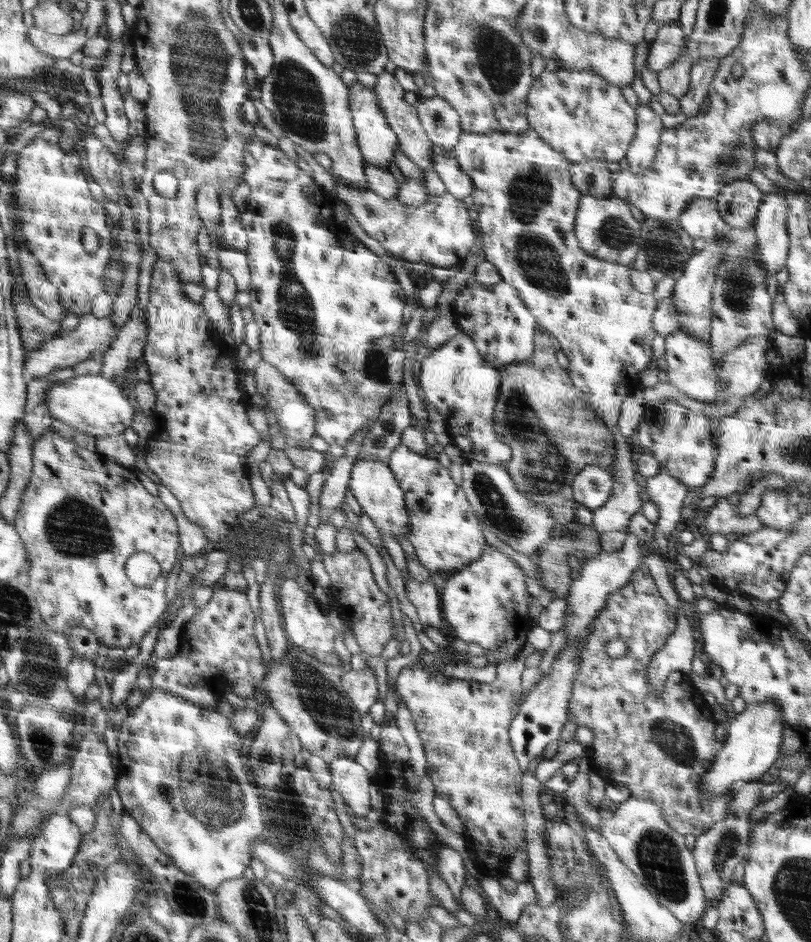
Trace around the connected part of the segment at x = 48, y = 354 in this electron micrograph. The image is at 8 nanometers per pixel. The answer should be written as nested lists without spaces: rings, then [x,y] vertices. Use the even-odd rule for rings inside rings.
[[[83,314],[79,317],[79,325],[76,329],[56,334],[51,339],[45,340],[39,349],[32,351],[25,363],[25,369],[32,375],[32,378],[42,378],[55,370],[77,365],[79,362],[92,356],[94,351],[100,351],[102,356],[109,349],[109,344],[115,340],[119,329],[108,318],[97,318],[90,314]]]

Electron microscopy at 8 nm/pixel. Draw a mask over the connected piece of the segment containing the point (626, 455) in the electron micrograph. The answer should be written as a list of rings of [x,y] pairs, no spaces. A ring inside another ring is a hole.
[[[530,128],[524,132],[461,133],[453,156],[462,171],[471,177],[474,190],[472,214],[478,221],[485,260],[494,264],[504,283],[512,285],[520,299],[534,315],[541,330],[550,332],[558,349],[569,358],[568,376],[585,395],[597,418],[604,421],[614,435],[615,468],[610,498],[593,511],[593,528],[600,534],[611,530],[625,530],[631,516],[643,505],[644,489],[636,481],[636,466],[628,449],[627,438],[618,429],[623,400],[636,389],[642,389],[639,374],[654,363],[652,343],[657,335],[652,326],[657,301],[634,289],[630,283],[631,265],[611,263],[588,254],[575,237],[575,219],[579,200],[578,189],[572,185],[572,162],[552,149],[540,135]]]

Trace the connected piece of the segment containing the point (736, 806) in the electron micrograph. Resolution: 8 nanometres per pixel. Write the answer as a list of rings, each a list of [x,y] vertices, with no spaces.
[[[780,776],[774,780],[764,778],[757,781],[740,781],[733,796],[734,800],[730,802],[730,812],[722,820],[716,821],[704,834],[695,838],[695,846],[691,853],[695,858],[699,881],[707,899],[716,901],[721,898],[722,891],[732,884],[734,868],[748,854],[751,834],[748,816],[752,807],[758,800],[767,800],[788,788],[790,787],[784,785]]]

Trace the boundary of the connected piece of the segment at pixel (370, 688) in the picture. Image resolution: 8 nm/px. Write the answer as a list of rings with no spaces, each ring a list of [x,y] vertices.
[[[368,664],[362,671],[344,673],[340,677],[344,693],[350,696],[350,700],[356,706],[360,715],[369,713],[369,709],[376,703],[378,698],[377,679]]]

